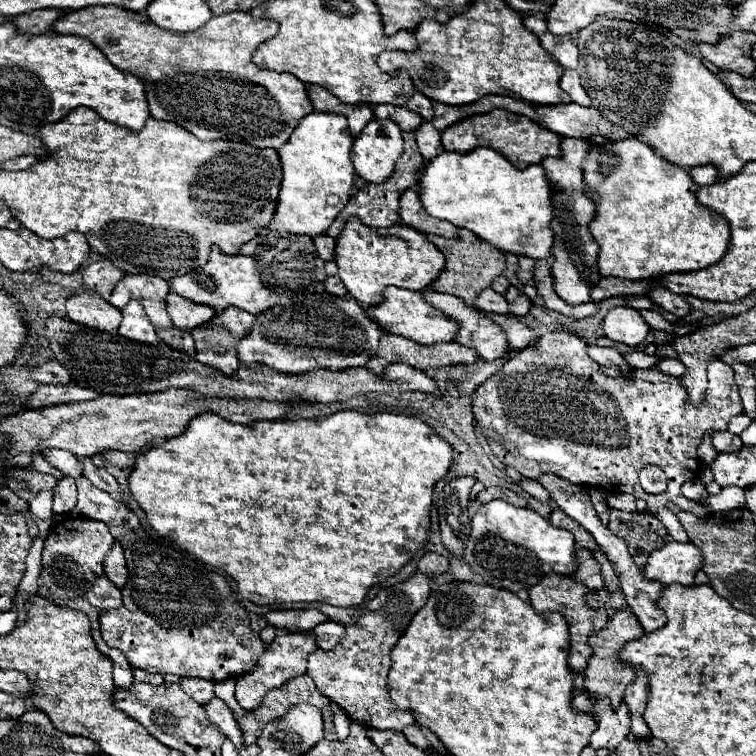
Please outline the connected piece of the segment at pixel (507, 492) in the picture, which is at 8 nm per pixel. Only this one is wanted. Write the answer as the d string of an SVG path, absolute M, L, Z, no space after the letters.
M489 487L489 489L485 489L477 495L477 501L481 501L481 503L493 501L493 499L503 499L503 501L515 505L515 507L529 507L527 499L523 499L521 495L517 495L517 493L513 493L511 489L505 489L505 487Z

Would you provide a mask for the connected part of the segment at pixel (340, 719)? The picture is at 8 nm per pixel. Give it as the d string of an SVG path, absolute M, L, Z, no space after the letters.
M331 701L331 711L333 711L333 725L335 725L335 733L337 733L337 739L343 741L347 735L349 735L349 717L339 709L337 703Z

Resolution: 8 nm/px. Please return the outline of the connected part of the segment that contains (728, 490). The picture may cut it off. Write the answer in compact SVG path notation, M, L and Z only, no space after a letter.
M727 485L727 487L721 489L719 495L701 499L699 503L705 505L705 509L709 509L711 513L717 513L717 511L731 511L731 509L737 509L737 507L743 507L743 505L745 505L745 489Z

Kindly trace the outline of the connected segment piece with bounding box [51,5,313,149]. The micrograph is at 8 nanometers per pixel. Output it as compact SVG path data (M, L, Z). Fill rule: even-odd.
M115 5L85 7L63 15L53 29L61 35L79 35L87 37L95 47L99 47L105 57L121 71L133 73L143 79L147 103L151 117L173 121L193 133L199 139L227 139L243 141L251 147L273 147L279 149L299 121L313 111L313 103L307 97L307 87L291 73L263 71L253 61L251 55L255 47L277 35L279 25L271 19L253 19L251 13L235 11L211 17L201 29L189 33L173 33L157 27L149 21L147 15L127 11Z

